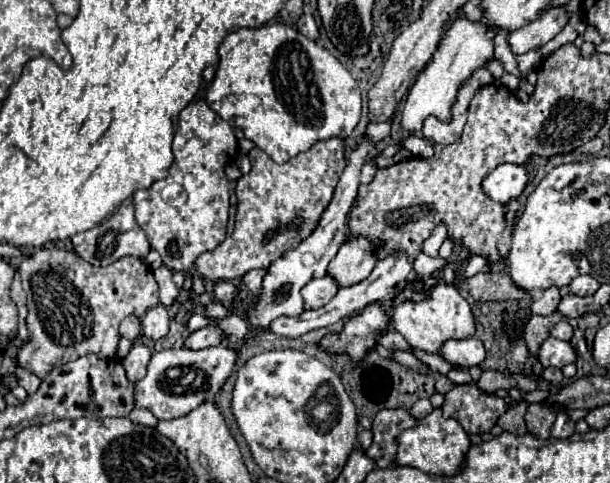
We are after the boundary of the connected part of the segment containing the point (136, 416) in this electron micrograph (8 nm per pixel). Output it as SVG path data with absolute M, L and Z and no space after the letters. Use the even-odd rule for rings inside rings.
M132 409L128 413L128 419L138 425L146 425L146 427L156 427L156 423L158 423L158 419L148 409Z

